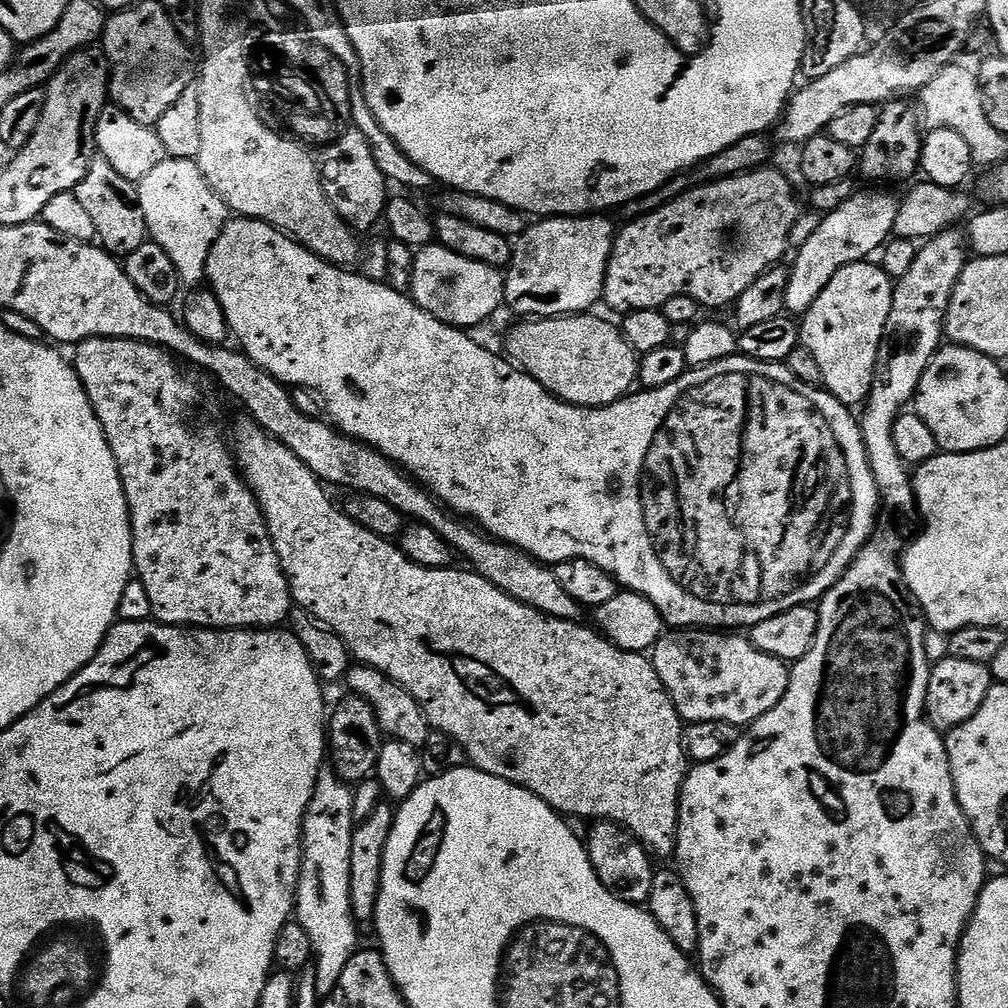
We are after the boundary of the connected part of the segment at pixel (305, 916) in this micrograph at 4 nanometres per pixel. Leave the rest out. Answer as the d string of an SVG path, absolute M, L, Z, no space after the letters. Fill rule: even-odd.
M331 770L321 771L320 777L316 779L314 794L310 798L310 804L306 806L306 810L304 811L304 825L300 831L300 877L296 883L294 920L295 923L302 926L302 930L306 930L306 934L310 940L312 955L314 957L314 967L317 974L317 994L320 998L331 996L333 990L338 986L338 978L342 978L342 970L346 970L346 962L350 962L350 958L358 951L358 944L356 944L358 925L352 916L352 907L350 906L350 845L354 843L354 830L358 823L358 815L356 816L356 800L352 797L352 792L348 788L351 787L345 781L341 780L335 772Z

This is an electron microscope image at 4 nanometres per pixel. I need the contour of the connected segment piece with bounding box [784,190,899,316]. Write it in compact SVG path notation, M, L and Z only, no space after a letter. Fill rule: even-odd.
M857 191L837 209L827 213L822 222L804 244L795 251L794 264L790 266L785 309L794 316L802 316L817 300L818 294L829 285L838 270L869 259L886 244L893 235L897 221L899 199L886 192Z

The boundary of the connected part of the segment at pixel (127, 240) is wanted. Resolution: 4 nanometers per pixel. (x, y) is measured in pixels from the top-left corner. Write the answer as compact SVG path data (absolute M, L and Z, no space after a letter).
M99 154L89 159L86 174L74 191L86 214L90 214L90 222L94 222L96 231L95 239L105 252L127 254L146 242L148 228L136 201L138 192L133 181L124 180L122 174L118 174L118 170L114 170L114 166L110 166L110 162L106 162Z

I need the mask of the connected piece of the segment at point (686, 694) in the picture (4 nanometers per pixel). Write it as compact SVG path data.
M670 630L664 633L652 649L652 661L659 680L663 683L679 710L680 717L689 724L694 722L730 722L737 726L753 724L762 718L786 694L790 668L777 656L766 654L752 645L744 634L733 634L728 630Z

